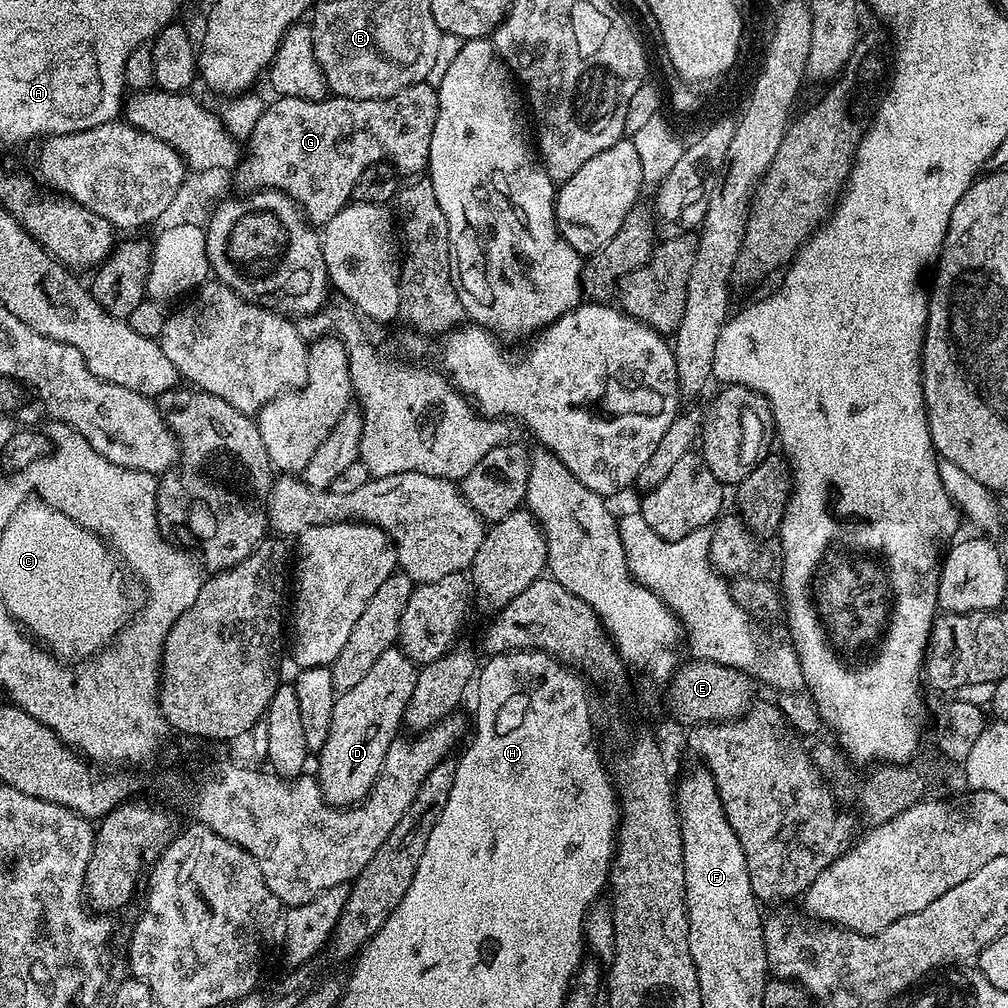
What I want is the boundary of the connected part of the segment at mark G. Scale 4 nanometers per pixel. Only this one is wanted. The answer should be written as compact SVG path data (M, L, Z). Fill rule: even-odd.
M427 82L406 86L406 90L398 90L398 94L381 100L329 95L323 100L282 96L273 101L265 107L246 139L246 151L234 169L236 184L244 194L271 190L289 196L313 226L330 222L338 210L346 207L352 200L354 182L358 182L358 174L366 166L387 160L401 174L420 174L428 167L430 134L434 134L434 122L438 118L438 91Z

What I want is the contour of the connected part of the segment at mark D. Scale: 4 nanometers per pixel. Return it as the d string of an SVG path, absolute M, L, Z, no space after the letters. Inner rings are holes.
M393 646L381 654L374 667L358 682L358 686L339 693L333 702L333 717L330 719L330 730L326 737L325 745L318 752L320 765L314 769L320 781L320 789L326 802L334 808L346 808L360 803L368 797L368 792L374 782L380 777L382 762L386 758L386 750L398 739L404 723L406 702L410 702L410 694L414 694L414 682L418 665L399 647Z

